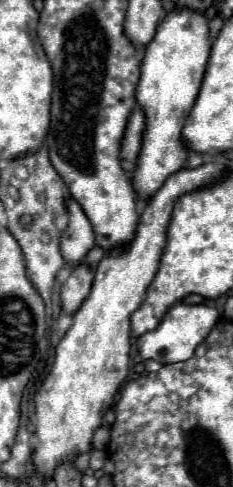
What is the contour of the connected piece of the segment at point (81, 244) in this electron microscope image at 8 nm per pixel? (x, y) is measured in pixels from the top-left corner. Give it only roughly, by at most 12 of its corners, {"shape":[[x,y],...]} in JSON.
{"shape":[[77,202],[67,204],[69,226],[61,256],[75,268],[95,246],[95,234]]}

